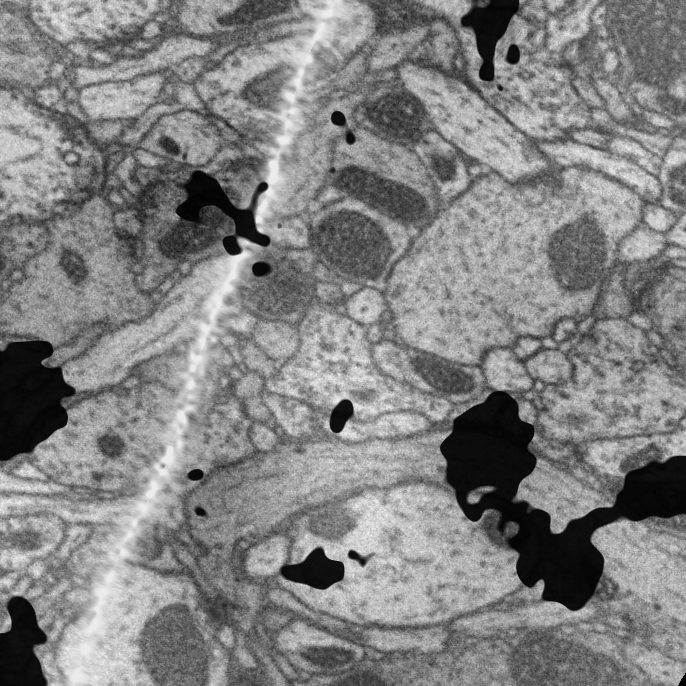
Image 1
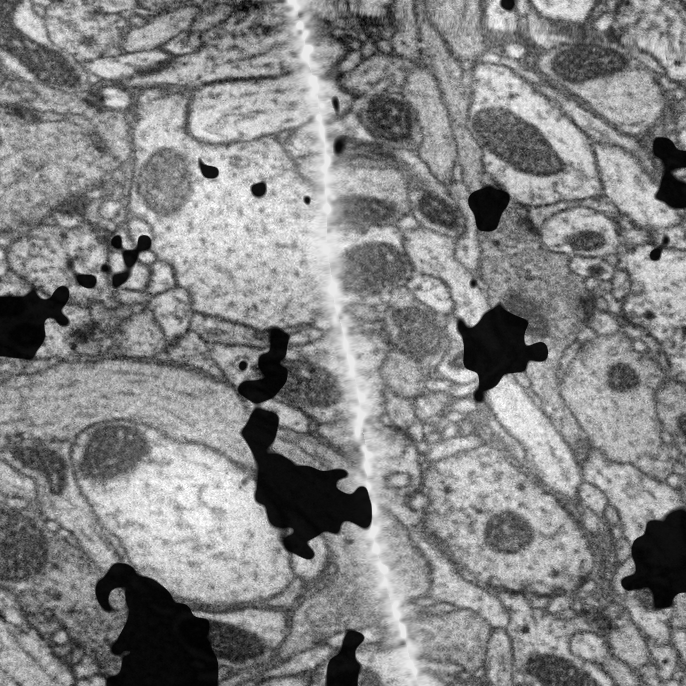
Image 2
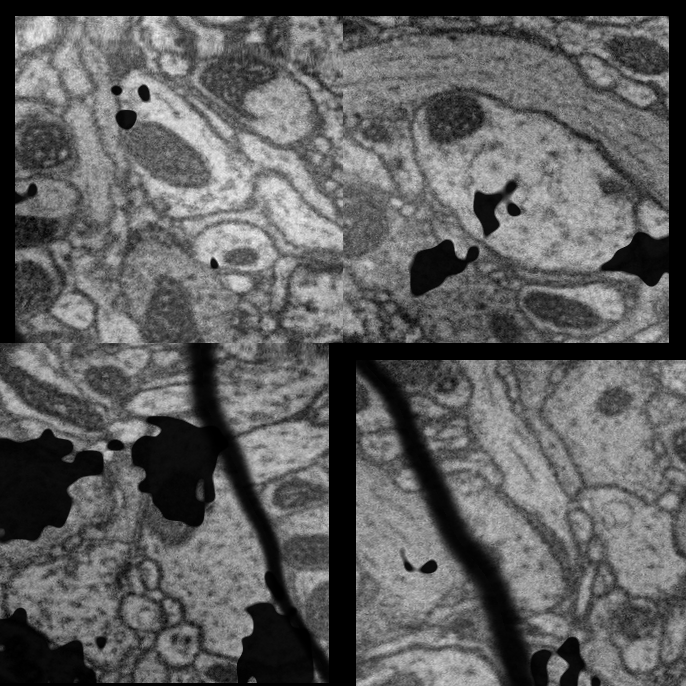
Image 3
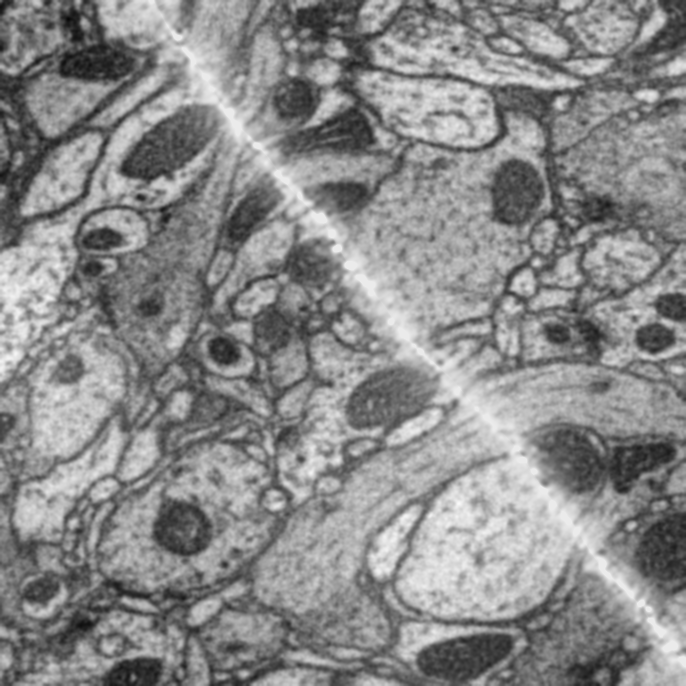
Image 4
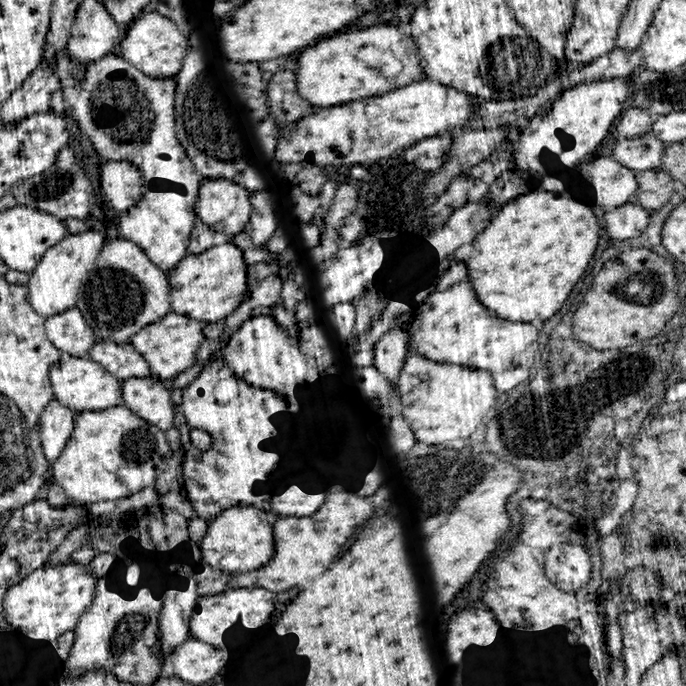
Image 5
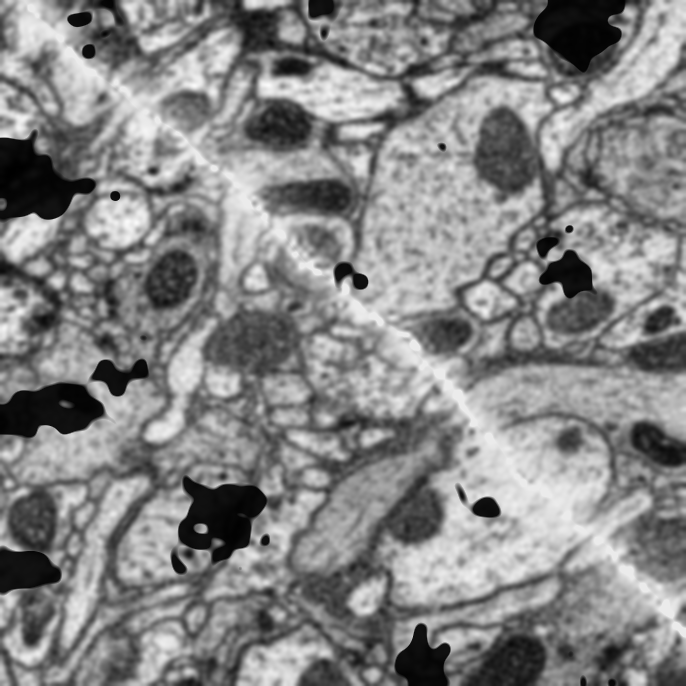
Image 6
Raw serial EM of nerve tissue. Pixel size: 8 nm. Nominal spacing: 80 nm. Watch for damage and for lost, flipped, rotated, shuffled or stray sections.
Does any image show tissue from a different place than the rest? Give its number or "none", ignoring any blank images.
5

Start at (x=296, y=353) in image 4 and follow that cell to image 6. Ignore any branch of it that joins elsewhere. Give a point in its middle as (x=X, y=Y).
(x=290, y=389)

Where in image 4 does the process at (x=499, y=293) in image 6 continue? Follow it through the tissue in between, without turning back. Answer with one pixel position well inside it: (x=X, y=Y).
(x=506, y=337)

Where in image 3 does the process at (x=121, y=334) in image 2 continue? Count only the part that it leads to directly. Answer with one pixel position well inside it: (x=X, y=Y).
(x=149, y=676)

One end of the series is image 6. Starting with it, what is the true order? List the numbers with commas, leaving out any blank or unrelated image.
6, 1, 3, 2, 4

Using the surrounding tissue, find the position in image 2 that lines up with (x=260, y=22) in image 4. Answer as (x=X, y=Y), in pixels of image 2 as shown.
(x=421, y=35)

